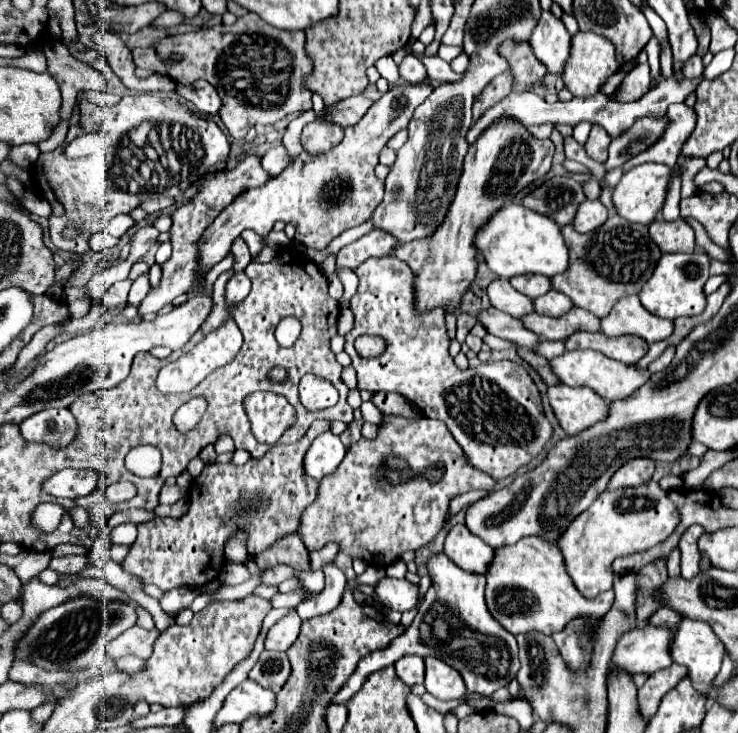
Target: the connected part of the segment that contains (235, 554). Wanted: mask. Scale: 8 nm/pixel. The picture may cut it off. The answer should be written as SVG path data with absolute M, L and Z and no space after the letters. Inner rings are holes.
M236 533L236 537L232 537L232 541L228 541L226 545L226 549L230 551L230 561L236 561L236 563L244 563L248 559L248 553L240 539L246 539L244 533Z

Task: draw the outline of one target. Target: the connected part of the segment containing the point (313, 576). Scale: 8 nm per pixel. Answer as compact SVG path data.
M300 571L300 581L302 581L302 587L306 591L312 591L312 593L318 593L324 589L324 573L322 571L306 571L302 573Z

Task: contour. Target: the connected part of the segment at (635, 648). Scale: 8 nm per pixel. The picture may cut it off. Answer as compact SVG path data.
M646 625L642 629L630 629L618 639L612 665L626 669L628 673L652 675L658 669L672 665L670 643L674 629Z

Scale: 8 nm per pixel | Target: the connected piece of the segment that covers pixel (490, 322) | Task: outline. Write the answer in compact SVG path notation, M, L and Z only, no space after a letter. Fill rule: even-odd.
M488 309L488 311L482 311L480 315L476 315L476 319L488 329L488 333L500 337L500 339L506 339L510 343L514 343L516 347L520 349L530 349L534 351L540 343L540 337L532 331L528 331L520 319L514 319L510 317L508 313L504 311L498 311L498 309Z

